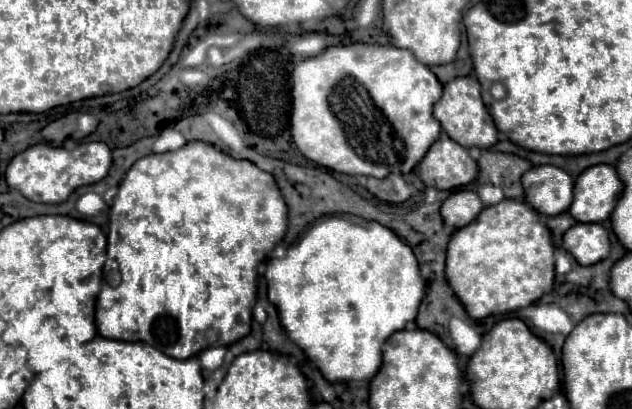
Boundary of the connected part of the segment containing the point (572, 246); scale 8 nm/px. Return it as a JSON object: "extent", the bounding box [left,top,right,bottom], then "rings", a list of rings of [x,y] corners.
{"extent":[563,224,609,266],"rings":[[[575,224],[563,236],[563,248],[573,254],[581,266],[591,266],[609,256],[609,234],[601,224]]]}

